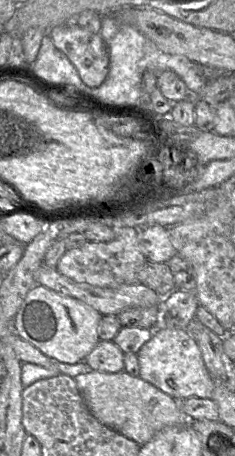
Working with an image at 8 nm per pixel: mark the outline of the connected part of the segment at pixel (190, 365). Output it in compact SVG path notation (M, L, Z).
M157 328L137 353L139 378L154 385L177 401L190 397L212 399L215 380L208 372L201 351L186 330Z

